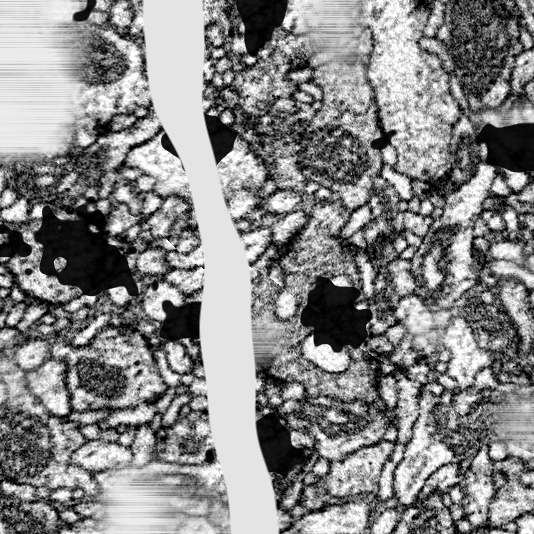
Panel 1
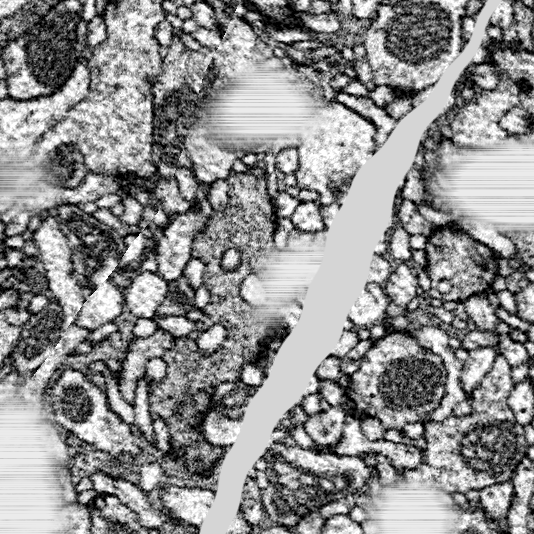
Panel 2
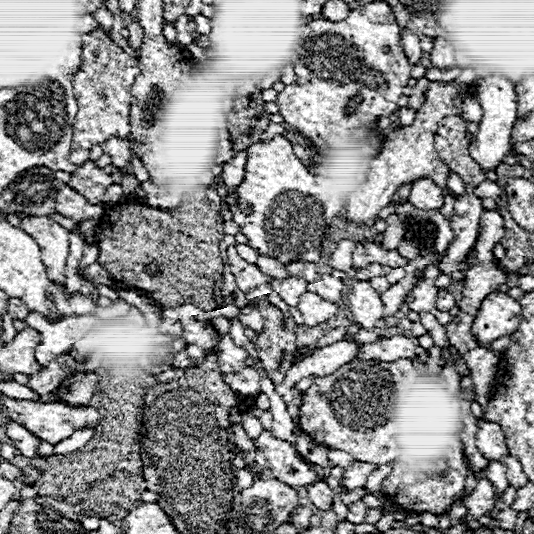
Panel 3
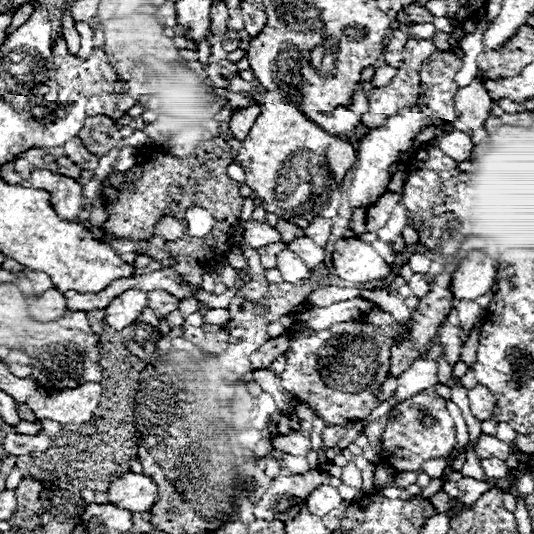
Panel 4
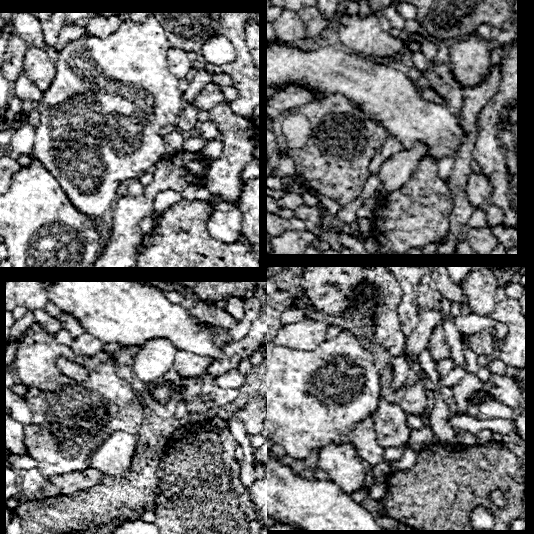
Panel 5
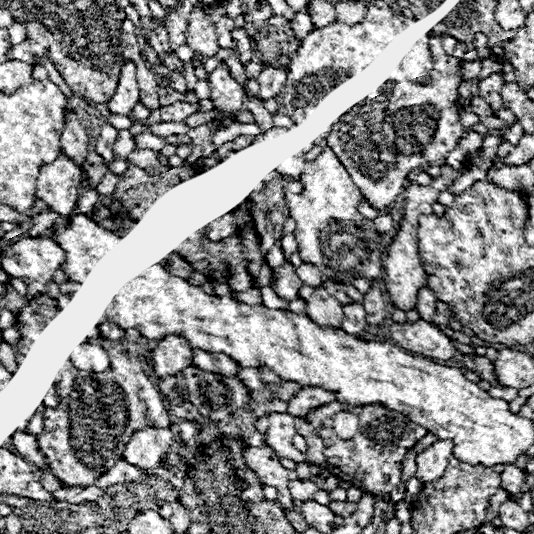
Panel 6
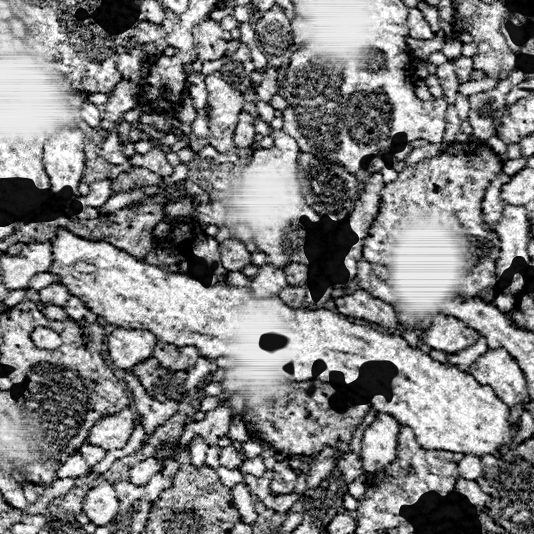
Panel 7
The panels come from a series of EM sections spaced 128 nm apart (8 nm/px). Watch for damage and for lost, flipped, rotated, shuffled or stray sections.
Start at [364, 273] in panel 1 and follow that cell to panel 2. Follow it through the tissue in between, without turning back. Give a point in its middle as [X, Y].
[195, 270]

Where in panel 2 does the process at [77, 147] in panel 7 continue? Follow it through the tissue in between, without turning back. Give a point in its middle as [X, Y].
[100, 304]

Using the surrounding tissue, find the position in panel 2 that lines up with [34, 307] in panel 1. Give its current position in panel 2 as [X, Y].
[487, 304]

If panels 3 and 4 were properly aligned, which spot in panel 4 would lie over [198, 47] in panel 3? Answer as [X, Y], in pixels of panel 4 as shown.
[174, 4]

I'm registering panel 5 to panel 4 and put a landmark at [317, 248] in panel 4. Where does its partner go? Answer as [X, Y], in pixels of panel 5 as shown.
[325, 12]

